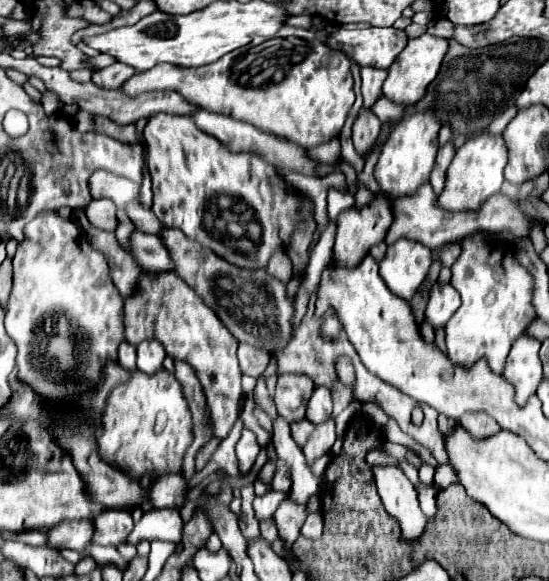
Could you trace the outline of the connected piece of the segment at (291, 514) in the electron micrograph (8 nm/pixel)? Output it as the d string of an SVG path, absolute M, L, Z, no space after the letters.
M287 495L283 499L283 503L279 505L279 509L275 511L273 521L277 523L279 537L287 543L289 549L295 543L295 539L299 537L299 529L301 529L305 517L307 517L307 503L291 503L291 495Z

